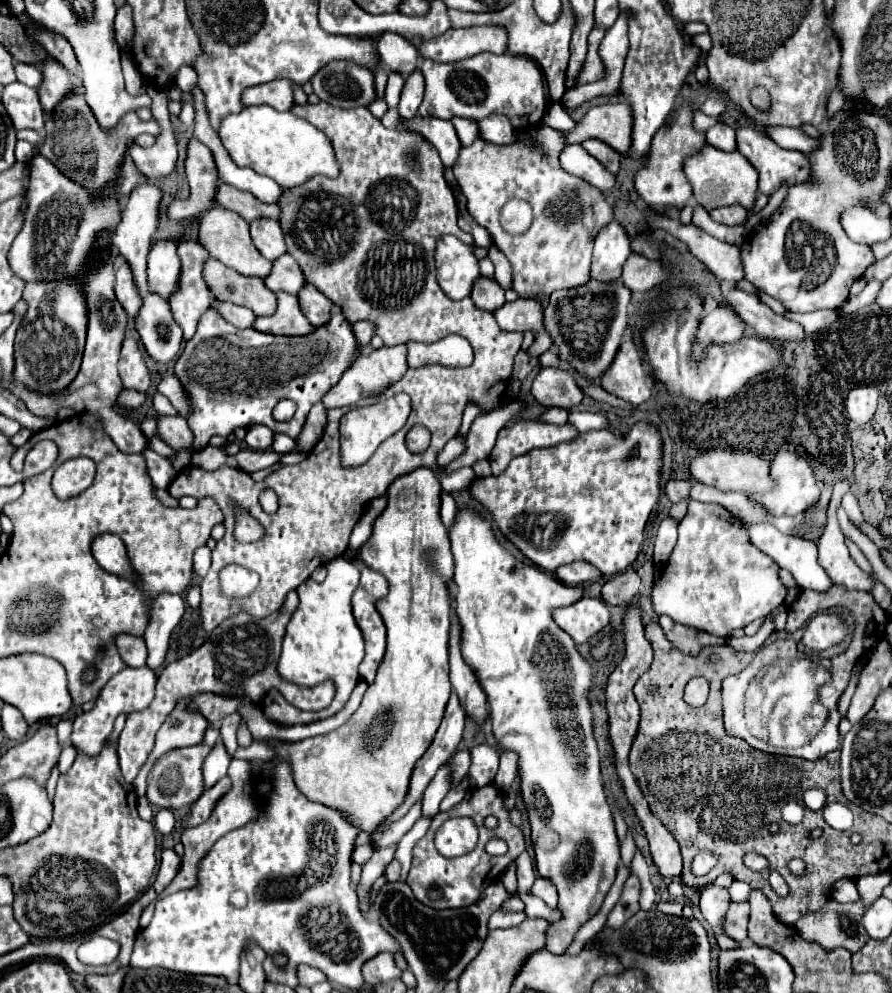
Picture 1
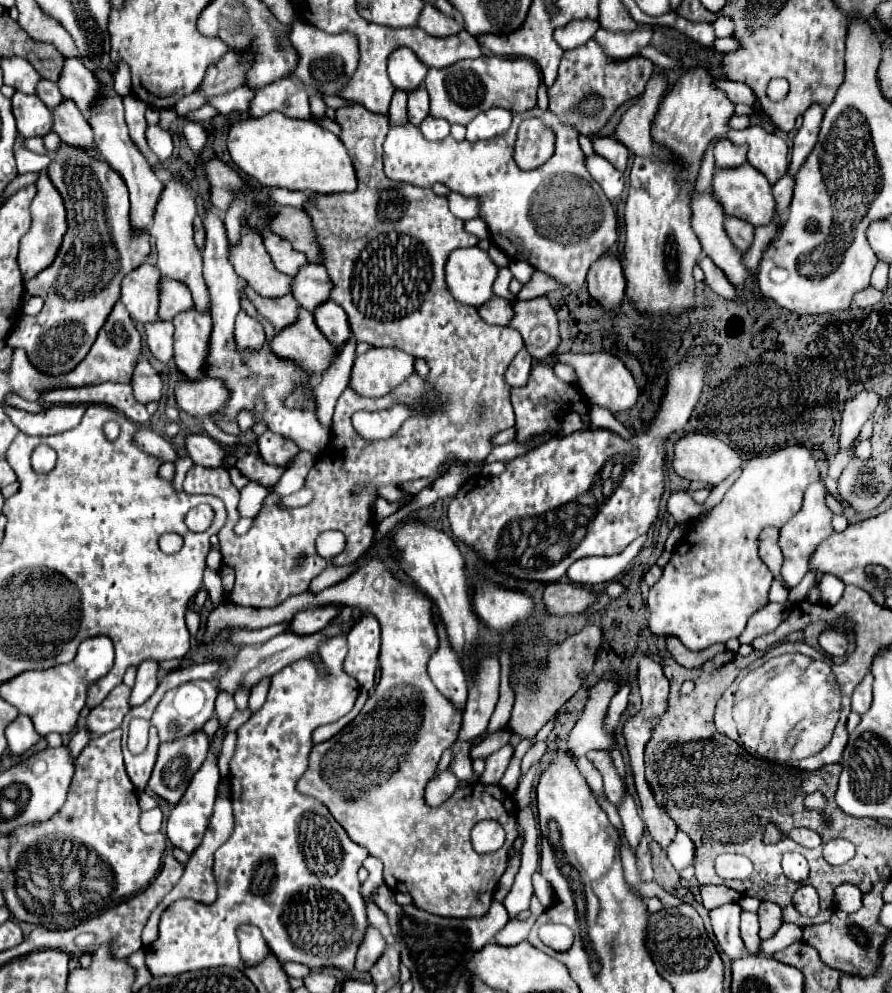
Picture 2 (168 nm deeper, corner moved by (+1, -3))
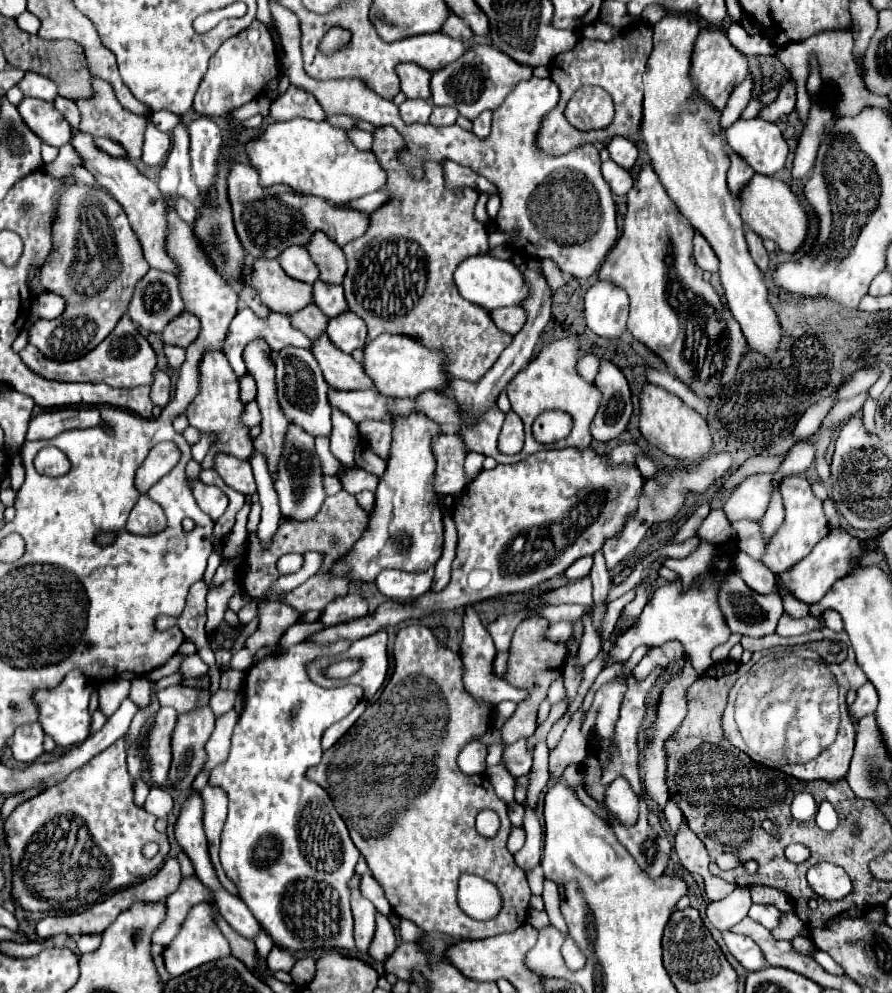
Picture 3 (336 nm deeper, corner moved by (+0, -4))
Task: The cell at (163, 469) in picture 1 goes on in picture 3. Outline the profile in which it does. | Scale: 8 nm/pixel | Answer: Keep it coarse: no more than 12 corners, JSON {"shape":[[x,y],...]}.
{"shape":[[189,480],[201,510],[213,522],[227,508],[217,486]]}

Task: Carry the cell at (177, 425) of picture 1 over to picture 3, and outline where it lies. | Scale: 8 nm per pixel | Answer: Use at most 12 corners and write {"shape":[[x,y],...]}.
{"shape":[[229,454],[215,458],[225,484],[245,496],[257,492],[249,462]]}

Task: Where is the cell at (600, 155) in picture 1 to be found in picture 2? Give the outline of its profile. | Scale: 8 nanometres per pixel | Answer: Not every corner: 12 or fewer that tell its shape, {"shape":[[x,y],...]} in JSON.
{"shape":[[610,137],[592,139],[600,157],[618,171],[628,165],[628,149]]}

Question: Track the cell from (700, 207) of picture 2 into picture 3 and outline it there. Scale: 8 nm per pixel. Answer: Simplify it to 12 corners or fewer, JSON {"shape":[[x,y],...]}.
{"shape":[[699,22],[653,26],[641,136],[713,246],[729,310],[765,358],[783,328],[725,182],[721,112],[695,90]]}

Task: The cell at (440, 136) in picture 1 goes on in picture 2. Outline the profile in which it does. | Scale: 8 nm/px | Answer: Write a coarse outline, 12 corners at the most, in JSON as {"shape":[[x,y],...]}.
{"shape":[[426,117],[420,131],[430,141],[444,141],[450,135],[446,119]]}

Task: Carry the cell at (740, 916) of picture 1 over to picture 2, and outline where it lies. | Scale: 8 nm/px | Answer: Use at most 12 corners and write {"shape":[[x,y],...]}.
{"shape":[[742,911],[740,937],[758,953],[758,915]]}

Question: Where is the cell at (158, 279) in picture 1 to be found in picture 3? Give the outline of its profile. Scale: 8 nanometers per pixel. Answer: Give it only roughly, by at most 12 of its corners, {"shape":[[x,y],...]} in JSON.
{"shape":[[183,312],[163,330],[163,342],[187,348],[201,330],[193,314]]}

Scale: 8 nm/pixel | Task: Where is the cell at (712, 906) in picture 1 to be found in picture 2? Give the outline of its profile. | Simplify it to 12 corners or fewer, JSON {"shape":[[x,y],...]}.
{"shape":[[738,903],[710,911],[714,935],[730,959],[746,955]]}

